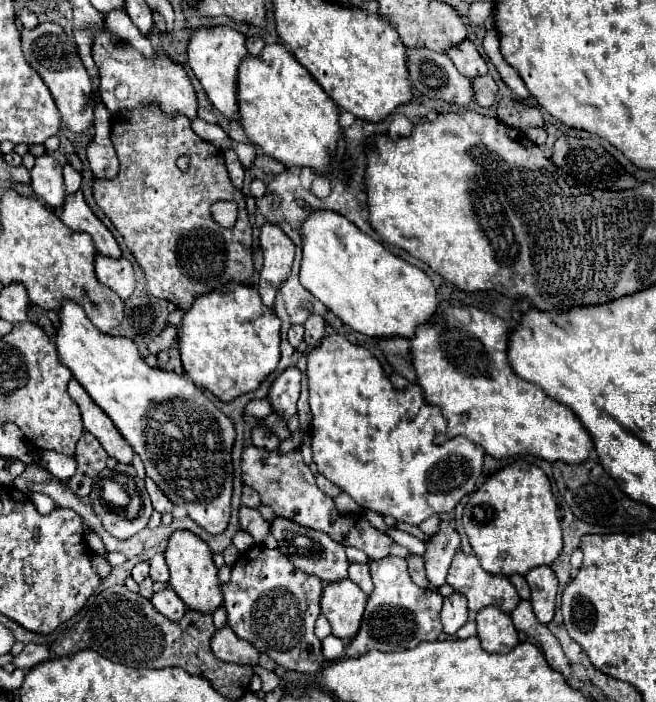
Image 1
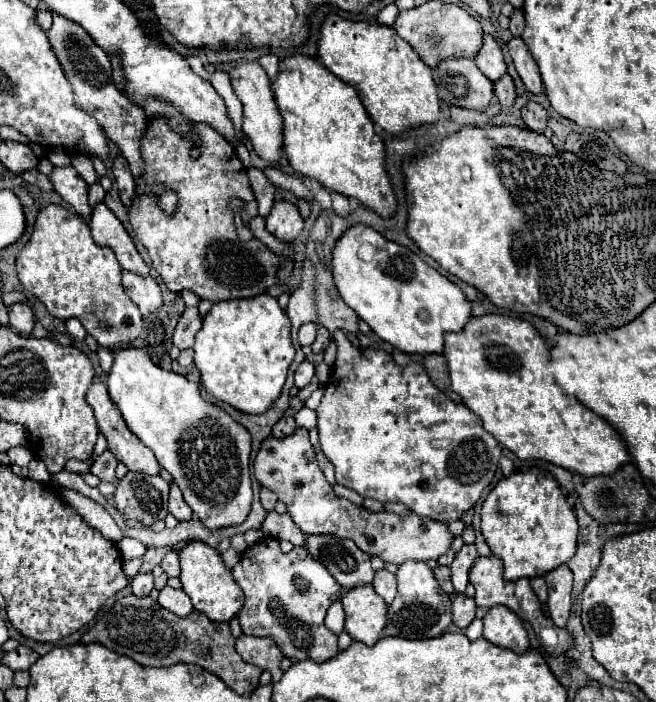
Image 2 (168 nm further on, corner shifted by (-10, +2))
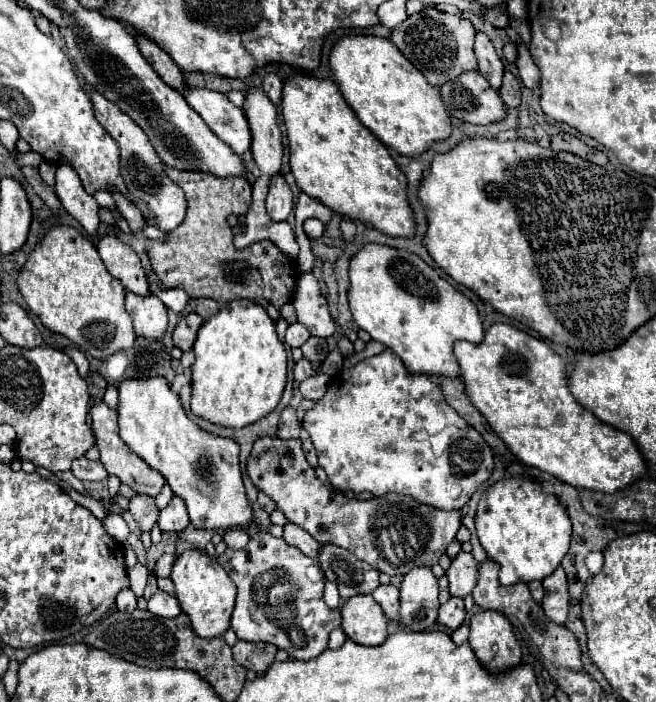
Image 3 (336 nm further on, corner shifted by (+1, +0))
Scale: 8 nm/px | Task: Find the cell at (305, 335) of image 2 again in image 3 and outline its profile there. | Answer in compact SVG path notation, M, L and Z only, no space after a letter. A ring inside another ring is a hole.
M291 323L289 329L287 329L285 341L287 341L289 347L301 347L309 337L311 337L311 333L307 331L305 325L301 325L301 323Z

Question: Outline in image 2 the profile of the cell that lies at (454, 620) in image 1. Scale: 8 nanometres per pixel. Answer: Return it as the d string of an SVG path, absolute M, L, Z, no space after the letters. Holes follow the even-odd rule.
M458 593L454 599L452 599L452 619L454 619L454 625L460 627L460 629L466 629L476 617L476 603L474 599L466 597L464 593Z

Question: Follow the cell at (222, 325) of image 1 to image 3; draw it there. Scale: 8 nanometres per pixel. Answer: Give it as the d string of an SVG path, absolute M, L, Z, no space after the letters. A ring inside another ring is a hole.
M249 299L233 301L203 321L197 333L191 409L223 427L245 427L273 411L287 381L287 353L267 311Z

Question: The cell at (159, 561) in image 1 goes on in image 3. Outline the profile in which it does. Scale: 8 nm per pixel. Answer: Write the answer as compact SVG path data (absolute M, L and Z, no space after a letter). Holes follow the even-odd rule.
M161 555L157 559L157 565L155 565L155 575L157 577L169 577L173 561L175 561L175 555Z

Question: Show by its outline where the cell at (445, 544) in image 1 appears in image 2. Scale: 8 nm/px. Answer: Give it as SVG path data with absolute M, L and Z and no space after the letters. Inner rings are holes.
M464 545L460 553L456 553L456 559L452 563L452 585L458 593L464 593L466 585L468 585L468 573L474 565L474 559L478 557L476 547L474 545Z

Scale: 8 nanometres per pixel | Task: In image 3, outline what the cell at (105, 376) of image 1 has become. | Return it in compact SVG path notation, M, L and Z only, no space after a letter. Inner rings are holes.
M147 377L147 379L123 379L117 387L119 391L119 437L135 451L147 465L157 469L167 485L173 489L177 497L181 497L187 505L189 519L199 529L219 529L219 527L247 527L253 519L251 505L245 497L245 487L239 471L239 447L229 437L209 435L209 431L201 431L181 407L181 399L171 391L165 377Z

